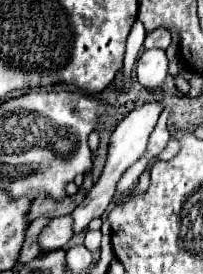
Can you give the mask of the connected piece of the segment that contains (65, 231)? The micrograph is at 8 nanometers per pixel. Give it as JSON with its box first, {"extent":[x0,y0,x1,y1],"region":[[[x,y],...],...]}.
{"extent":[39,216,73,252],"region":[[[59,216],[59,218],[53,218],[43,228],[43,232],[39,236],[39,244],[45,252],[47,250],[59,250],[59,248],[65,248],[71,238],[73,238],[71,216]]]}

